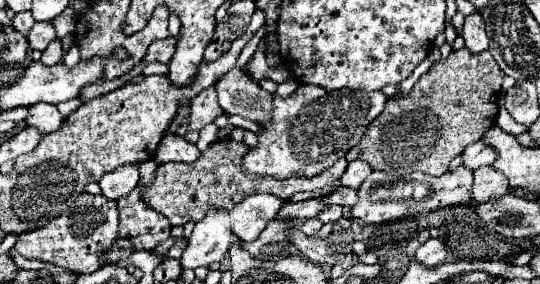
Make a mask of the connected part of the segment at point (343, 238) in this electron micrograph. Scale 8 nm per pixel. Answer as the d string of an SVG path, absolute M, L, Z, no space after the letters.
M295 229L287 233L287 241L309 261L333 267L339 259L351 253L353 233L351 229L333 231L325 237L307 237L303 231Z

